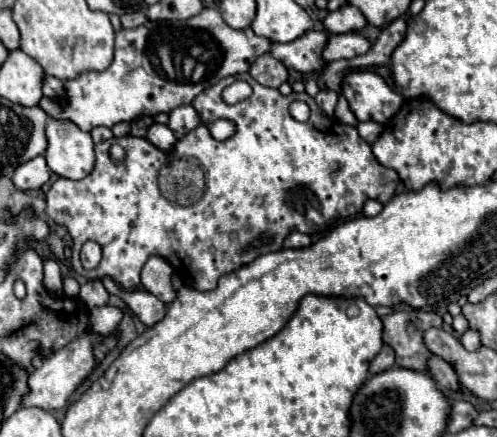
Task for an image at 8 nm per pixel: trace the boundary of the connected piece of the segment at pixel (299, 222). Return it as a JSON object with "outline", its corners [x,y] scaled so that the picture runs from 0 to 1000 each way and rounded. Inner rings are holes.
{"outline":[[[487,167],[479,176],[455,176],[451,185],[402,213],[386,231],[386,245],[402,263],[402,286],[362,314],[350,332],[350,346],[374,350],[378,359],[394,359],[402,368],[414,410],[414,437],[402,460],[378,474],[334,460],[318,437],[322,341],[314,341],[298,318],[270,309],[225,314],[221,323],[197,327],[193,378],[177,405],[161,414],[121,405],[101,428],[101,437],[93,442],[93,492],[109,510],[125,510],[137,519],[137,533],[149,551],[141,606],[157,629],[173,638],[201,638],[205,629],[221,629],[237,652],[270,666],[282,657],[282,616],[294,593],[302,584],[322,584],[342,597],[354,629],[374,657],[390,666],[427,666],[435,661],[435,648],[447,629],[507,602],[531,579],[563,574],[579,533],[628,533],[632,524],[664,519],[680,501],[716,497],[728,487],[728,474],[740,455],[757,455],[777,469],[793,451],[793,432],[805,419],[801,396],[757,368],[744,327],[736,327],[712,291],[648,263],[632,227],[616,213],[584,213],[579,222],[571,222],[559,204],[531,199],[519,185],[507,185],[503,167]],[[475,181],[491,181],[495,190],[503,190],[507,217],[475,240],[459,240],[447,227],[447,208]],[[596,227],[620,236],[624,245],[624,272],[616,281],[592,277],[579,259],[579,240]],[[439,272],[471,277],[475,304],[451,323],[431,318],[419,300],[419,286]],[[225,332],[241,332],[254,346],[254,364],[245,373],[229,373],[221,364],[217,346]],[[519,547],[535,547],[539,556],[491,574],[495,561]],[[169,551],[193,551],[205,561],[205,597],[185,620],[173,620],[161,602],[161,565]]]}

